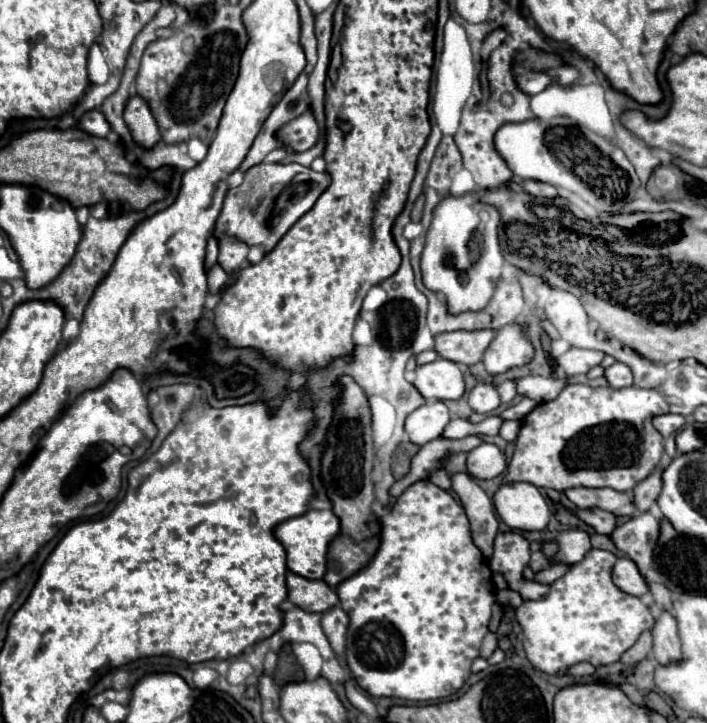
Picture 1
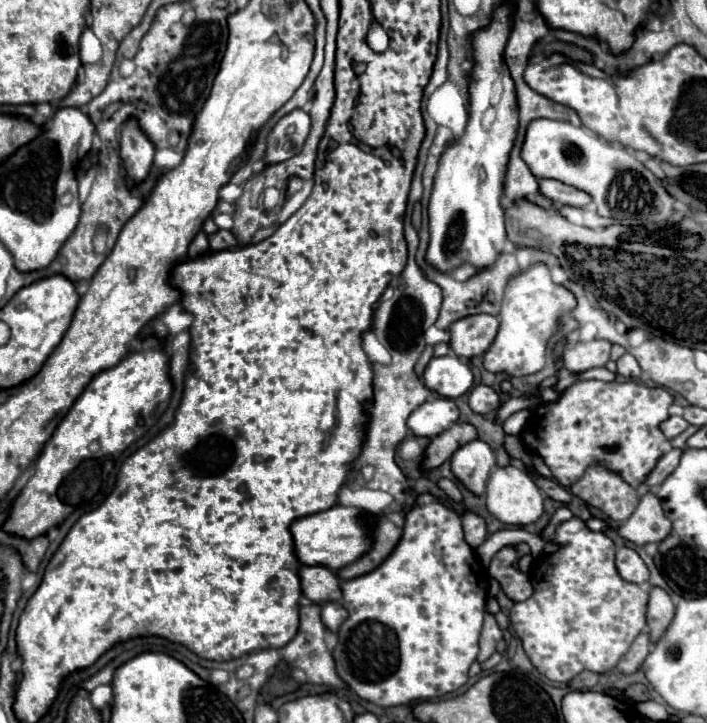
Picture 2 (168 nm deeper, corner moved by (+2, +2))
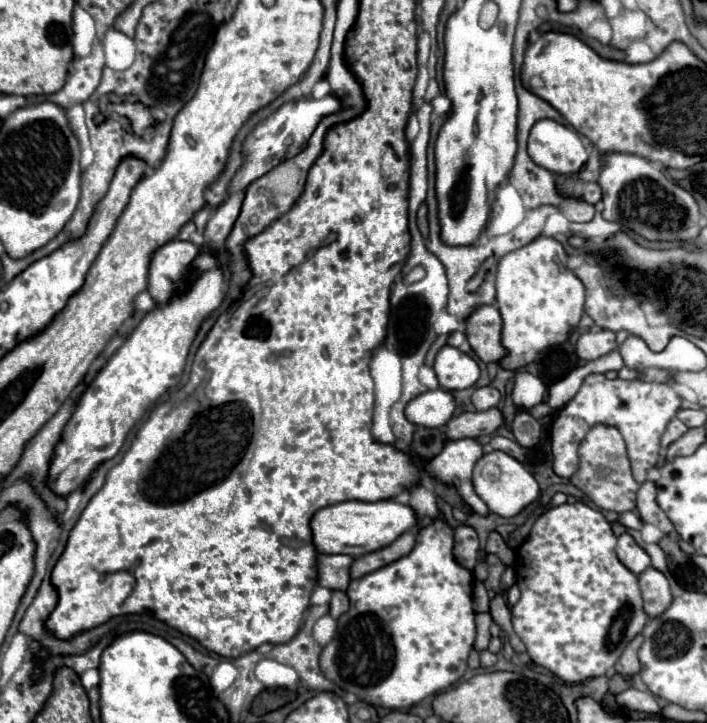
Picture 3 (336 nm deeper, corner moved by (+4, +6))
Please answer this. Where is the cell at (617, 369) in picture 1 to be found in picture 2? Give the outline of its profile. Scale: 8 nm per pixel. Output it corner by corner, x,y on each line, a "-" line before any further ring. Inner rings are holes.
625,352
619,360
617,360
617,374
625,376
625,378
639,378
641,374
641,366
635,360
635,356
631,356
629,352

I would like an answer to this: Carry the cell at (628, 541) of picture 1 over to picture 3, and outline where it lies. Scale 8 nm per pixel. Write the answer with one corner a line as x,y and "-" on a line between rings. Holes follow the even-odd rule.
643,482
639,492
637,492
637,514
645,524
657,526
661,532
669,534
673,530
671,520
661,512
661,508
655,502
655,484
653,482

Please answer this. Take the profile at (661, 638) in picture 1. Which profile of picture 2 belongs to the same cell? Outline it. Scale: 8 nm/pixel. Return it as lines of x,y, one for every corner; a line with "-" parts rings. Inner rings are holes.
651,586
649,588
649,604
647,604
647,626
651,632
651,640
659,640
661,634
673,620
673,602
663,588

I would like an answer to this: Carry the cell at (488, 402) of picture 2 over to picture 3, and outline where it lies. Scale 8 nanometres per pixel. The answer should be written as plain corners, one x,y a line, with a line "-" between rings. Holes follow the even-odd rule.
483,386
483,388
477,388
471,396
471,402
477,410
489,410
493,406
499,404
499,390
493,388
493,386

